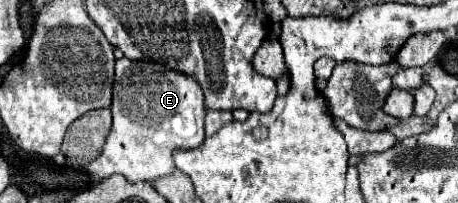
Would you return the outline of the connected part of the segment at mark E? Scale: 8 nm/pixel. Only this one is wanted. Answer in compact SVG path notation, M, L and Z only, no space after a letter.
M127 57L119 59L115 65L111 105L113 127L101 155L87 165L87 171L91 171L95 181L119 173L133 183L153 181L161 175L173 173L173 149L193 149L205 139L203 101L203 89L195 77L149 61L133 61Z

